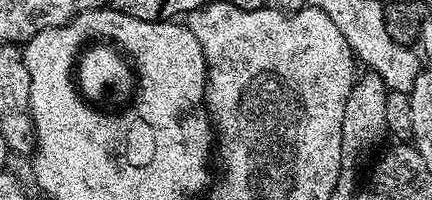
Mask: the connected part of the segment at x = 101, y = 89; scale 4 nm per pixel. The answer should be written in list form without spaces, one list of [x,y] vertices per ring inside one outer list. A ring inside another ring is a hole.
[[[91,35],[80,43],[80,47],[76,47],[68,80],[72,83],[72,91],[76,91],[76,99],[80,99],[88,111],[96,111],[96,115],[128,115],[128,111],[140,103],[140,67],[136,67],[132,51],[128,51],[128,47],[124,47],[112,35]]]

